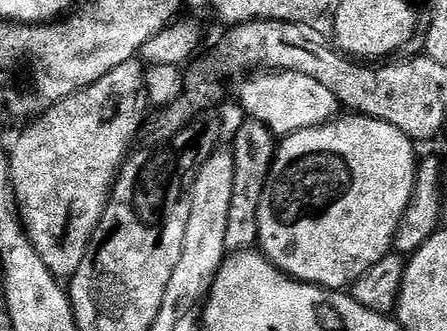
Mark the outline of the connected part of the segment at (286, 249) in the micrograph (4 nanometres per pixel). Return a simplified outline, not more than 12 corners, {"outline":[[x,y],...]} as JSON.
{"outline":[[346,114],[277,145],[258,244],[349,289],[414,193],[415,141]]}

